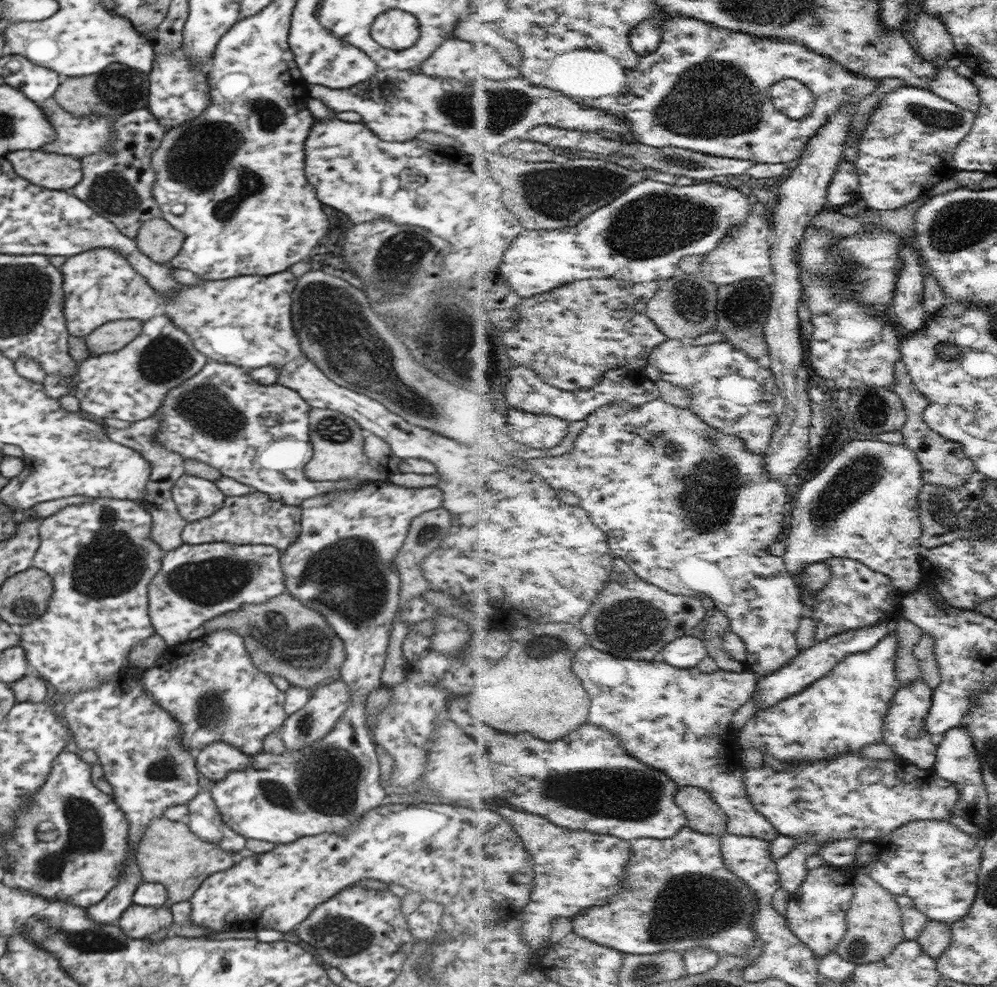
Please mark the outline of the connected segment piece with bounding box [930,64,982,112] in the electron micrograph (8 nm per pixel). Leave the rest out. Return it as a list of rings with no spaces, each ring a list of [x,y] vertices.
[[[947,64],[938,68],[936,79],[930,82],[930,90],[946,100],[954,101],[959,108],[978,112],[981,108],[979,88],[969,78],[954,72]]]

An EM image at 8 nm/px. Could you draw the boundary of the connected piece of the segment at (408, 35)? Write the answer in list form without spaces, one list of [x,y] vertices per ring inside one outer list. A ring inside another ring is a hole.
[[[390,9],[374,19],[369,34],[380,46],[403,51],[417,43],[419,21],[412,14]]]

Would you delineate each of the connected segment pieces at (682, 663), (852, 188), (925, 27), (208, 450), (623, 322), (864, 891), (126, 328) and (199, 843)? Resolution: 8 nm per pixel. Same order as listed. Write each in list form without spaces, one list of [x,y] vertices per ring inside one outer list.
[[[686,635],[677,638],[662,653],[661,658],[678,668],[694,668],[710,657],[705,639]]]
[[[844,160],[841,170],[838,172],[829,190],[828,211],[838,211],[849,202],[862,200],[861,174],[857,163],[852,164],[850,160]]]
[[[923,10],[918,14],[916,25],[912,29],[918,54],[925,61],[956,57],[957,48],[952,34],[940,17]]]
[[[208,360],[196,376],[191,376],[168,391],[163,406],[154,414],[154,417],[159,418],[159,431],[154,434],[154,441],[182,455],[184,460],[206,463],[219,470],[222,475],[254,487],[276,502],[300,507],[304,500],[333,490],[346,492],[347,488],[355,488],[364,483],[358,479],[310,482],[304,476],[304,466],[313,455],[313,444],[309,437],[310,409],[311,406],[290,388],[276,383],[262,385],[252,380],[241,366]]]
[[[601,278],[601,279],[588,279],[579,280],[576,283],[565,284],[564,287],[554,289],[553,291],[542,293],[541,295],[533,296],[529,299],[524,299],[524,302],[518,307],[521,319],[520,322],[510,332],[503,333],[502,339],[508,349],[511,360],[514,365],[521,364],[527,366],[532,370],[535,370],[546,382],[553,384],[558,389],[579,392],[584,389],[592,389],[602,384],[605,379],[605,374],[609,372],[611,368],[617,368],[617,366],[625,366],[631,368],[631,370],[646,370],[650,364],[650,355],[655,348],[664,344],[669,336],[658,326],[658,323],[648,314],[650,301],[655,297],[660,290],[663,281],[657,280],[650,283],[628,283],[622,279]]]
[[[859,871],[855,879],[856,896],[850,907],[849,931],[837,951],[846,960],[863,965],[877,963],[888,958],[907,939],[905,921],[898,895],[880,884],[870,873]]]
[[[122,319],[110,321],[85,336],[85,343],[92,355],[113,353],[132,342],[142,330],[143,321]]]
[[[164,816],[155,818],[145,828],[135,857],[144,882],[160,883],[167,888],[168,900],[161,905],[165,909],[171,909],[175,903],[189,901],[206,877],[230,869],[238,861],[232,852],[196,836],[185,820],[170,820]]]

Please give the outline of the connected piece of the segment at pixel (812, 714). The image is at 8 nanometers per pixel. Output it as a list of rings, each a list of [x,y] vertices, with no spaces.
[[[897,634],[887,636],[877,648],[848,656],[828,676],[817,680],[796,696],[787,698],[774,708],[763,708],[740,731],[739,742],[744,749],[761,748],[784,762],[821,761],[836,759],[851,752],[862,752],[864,747],[885,742],[886,720],[893,708],[897,692],[904,685],[897,671],[900,641]]]

